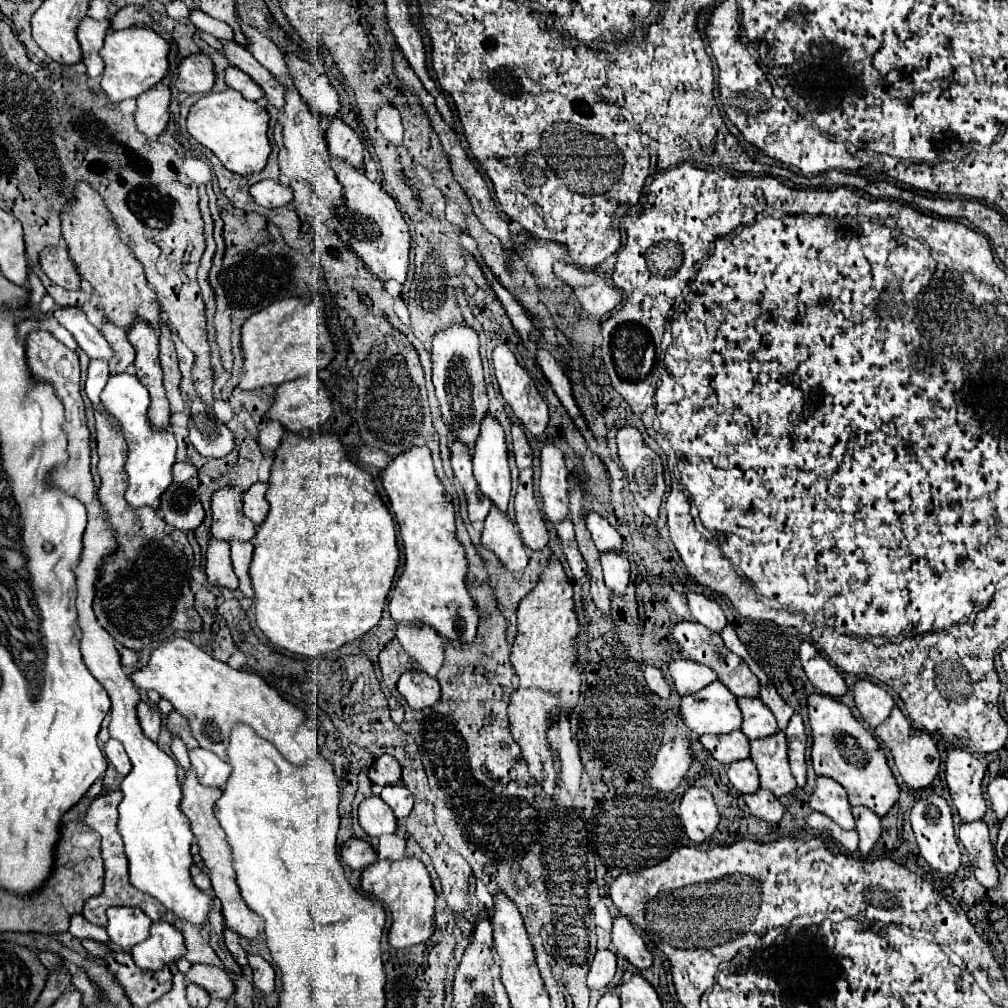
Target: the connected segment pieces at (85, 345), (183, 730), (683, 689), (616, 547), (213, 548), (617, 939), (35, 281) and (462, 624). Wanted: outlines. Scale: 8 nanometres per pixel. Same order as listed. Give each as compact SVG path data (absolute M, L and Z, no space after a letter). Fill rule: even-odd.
M77 306L55 308L55 318L61 322L61 326L65 326L71 332L71 336L79 342L81 350L89 358L109 360L109 356L111 356L109 344L99 334L99 330L87 320L87 316L81 308L77 308Z
M171 712L171 714L169 714L169 732L181 736L181 740L185 742L187 748L195 748L195 746L197 746L197 740L193 740L189 722L185 720L183 714L179 714L179 712Z
M673 660L669 664L669 674L681 696L689 696L717 680L717 674L711 668L693 660Z
M587 512L585 520L589 524L593 542L601 552L623 552L623 540L619 544L619 532L611 528L605 518L601 518L597 512Z
M215 538L209 540L207 556L205 556L205 574L207 574L209 584L213 584L217 588L229 588L229 590L239 588L239 580L231 566L229 542L215 540Z
M625 916L615 918L611 940L615 946L615 954L627 958L639 970L645 970L653 964L653 954L647 950L643 938L635 932L633 924Z
M31 270L31 274L29 274L29 284L31 284L31 302L33 302L33 304L39 304L41 298L43 298L43 294L45 294L45 288L43 288L41 280L37 278L37 274L35 274L33 270Z
M415 446L413 450L399 454L389 462L389 466L381 472L383 486L389 494L391 500L391 510L397 516L403 546L405 546L405 568L401 578L397 580L397 586L391 592L389 600L389 612L395 622L405 622L405 624L425 624L431 626L439 636L469 644L475 640L477 626L479 626L479 610L473 598L467 592L467 554L463 544L457 540L455 534L455 508L453 508L453 498L445 492L445 486L435 474L431 452L427 446ZM451 604L455 604L455 614L451 612Z

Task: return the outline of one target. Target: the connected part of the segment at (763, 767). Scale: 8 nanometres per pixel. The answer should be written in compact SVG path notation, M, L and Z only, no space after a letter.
M783 732L751 742L751 760L755 762L761 778L761 788L771 790L777 798L791 794L797 782L789 768L787 738Z

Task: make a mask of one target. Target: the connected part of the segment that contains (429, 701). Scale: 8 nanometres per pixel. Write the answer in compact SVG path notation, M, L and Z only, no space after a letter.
M421 670L405 672L399 678L397 688L399 688L401 696L411 704L413 710L429 708L441 700L439 682Z

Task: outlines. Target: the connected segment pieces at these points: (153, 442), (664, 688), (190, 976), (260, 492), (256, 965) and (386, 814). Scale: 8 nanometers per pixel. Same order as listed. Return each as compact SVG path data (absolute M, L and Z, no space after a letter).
M115 374L109 376L103 392L101 392L101 404L117 416L123 438L129 444L129 458L127 458L127 476L129 476L129 488L125 492L125 500L133 506L149 506L149 508L159 508L161 504L161 494L165 488L173 482L171 468L175 464L175 436L173 432L165 430L153 430L147 420L147 408L149 408L149 392L147 388L131 374Z
M647 666L645 668L645 680L651 688L651 692L655 692L659 698L669 698L671 694L671 684L667 682L667 678L663 676L663 672L655 666Z
M193 964L191 970L187 972L187 982L199 984L209 992L211 998L217 1000L229 1000L235 992L235 984L229 978L229 974L217 966L207 966L207 964Z
M255 482L249 490L243 492L243 512L253 524L261 524L267 516L269 504L265 500L267 484L265 482Z
M247 954L247 960L249 960L249 966L253 970L253 986L261 992L261 994L271 994L275 990L275 972L271 968L269 962L265 962L259 954Z
M369 796L359 804L359 826L369 836L381 836L381 834L393 834L397 828L397 818L393 816L393 810L379 798Z

